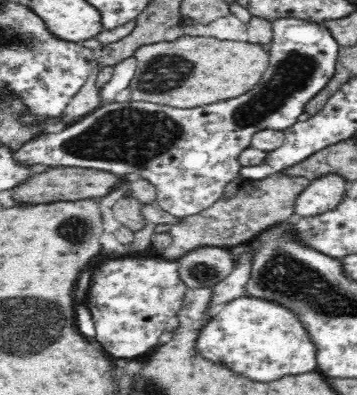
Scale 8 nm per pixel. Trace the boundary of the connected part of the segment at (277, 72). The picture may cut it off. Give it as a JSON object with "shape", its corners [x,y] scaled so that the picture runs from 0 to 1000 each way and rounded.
{"shape":[[[807,43],[773,46],[759,61],[765,96],[754,119],[754,172],[734,200],[683,241],[532,276],[375,253],[308,258],[207,304],[162,337],[112,337],[50,380],[45,405],[56,415],[118,423],[179,420],[311,433],[342,448],[375,438],[429,468],[440,486],[443,522],[504,552],[599,524],[599,514],[622,504],[633,466],[672,448],[681,423],[672,392],[678,380],[703,372],[714,337],[739,327],[796,334],[824,319],[835,294],[854,284],[857,263],[919,215],[941,180],[952,114],[902,58]]]}

